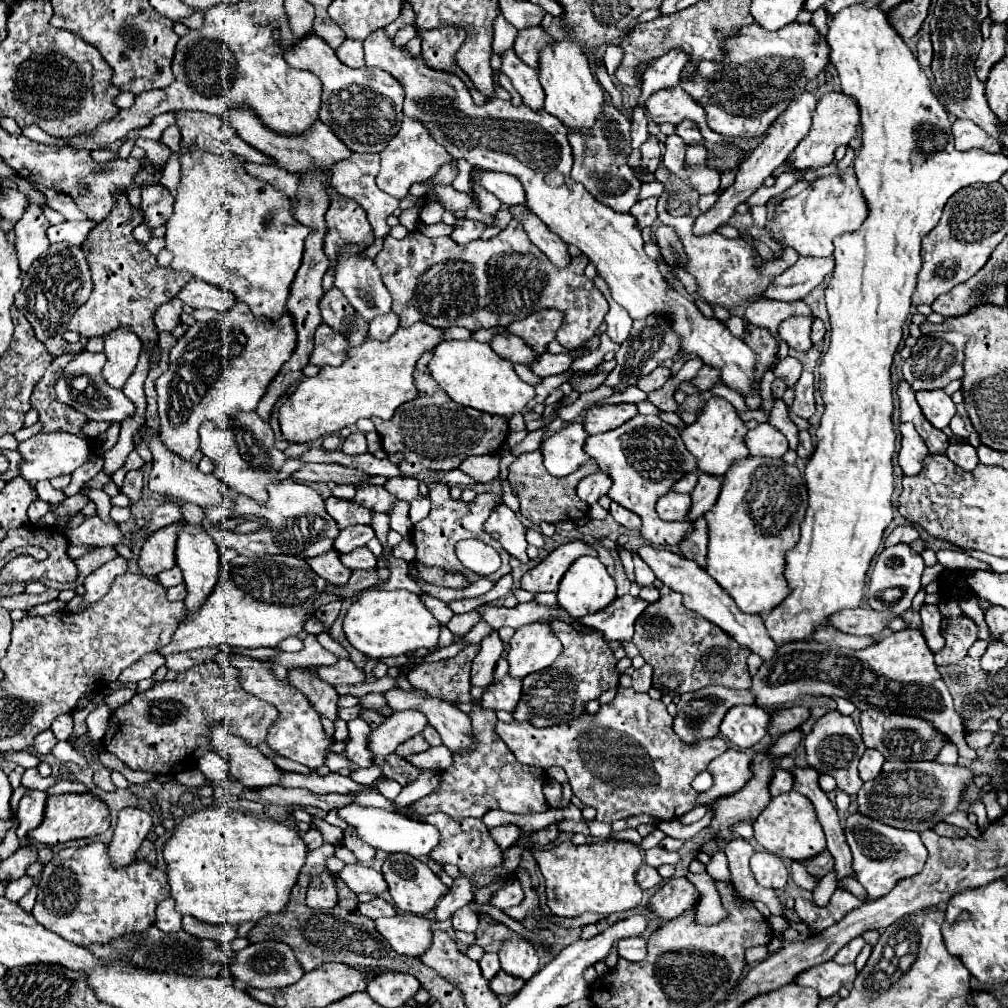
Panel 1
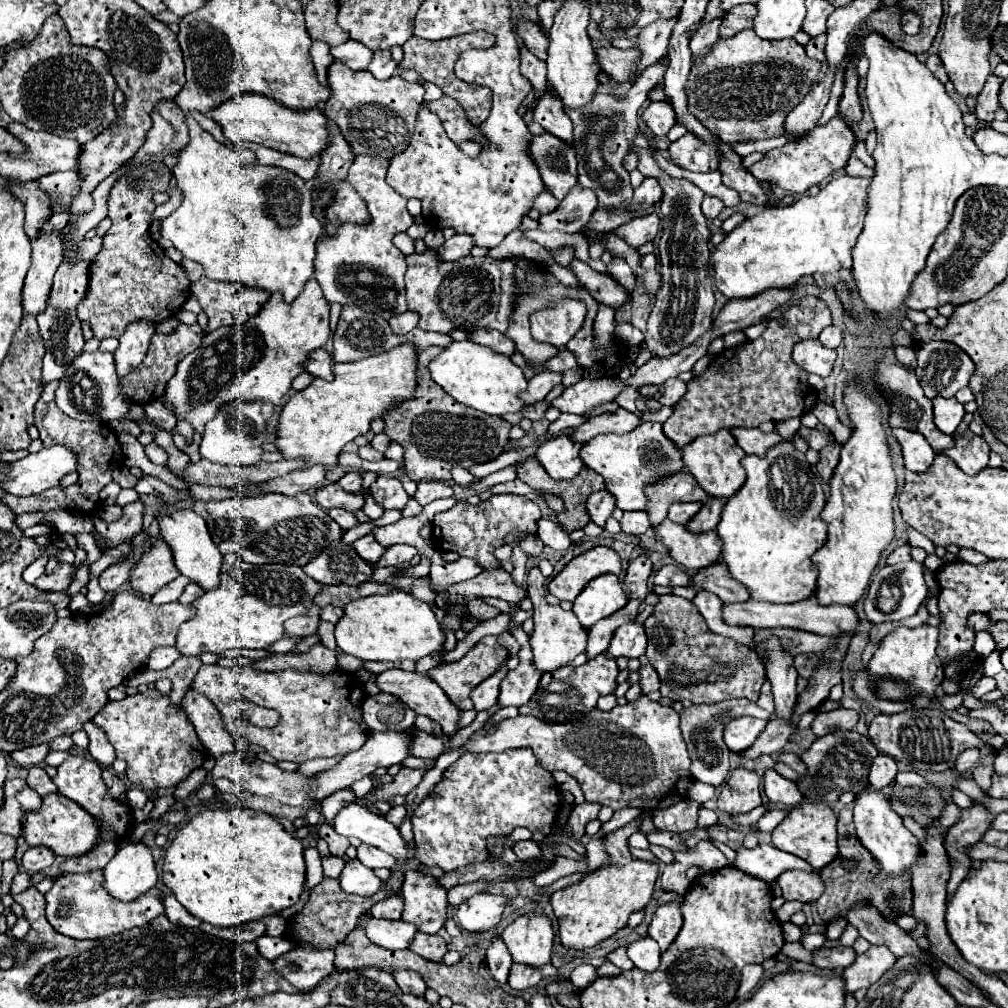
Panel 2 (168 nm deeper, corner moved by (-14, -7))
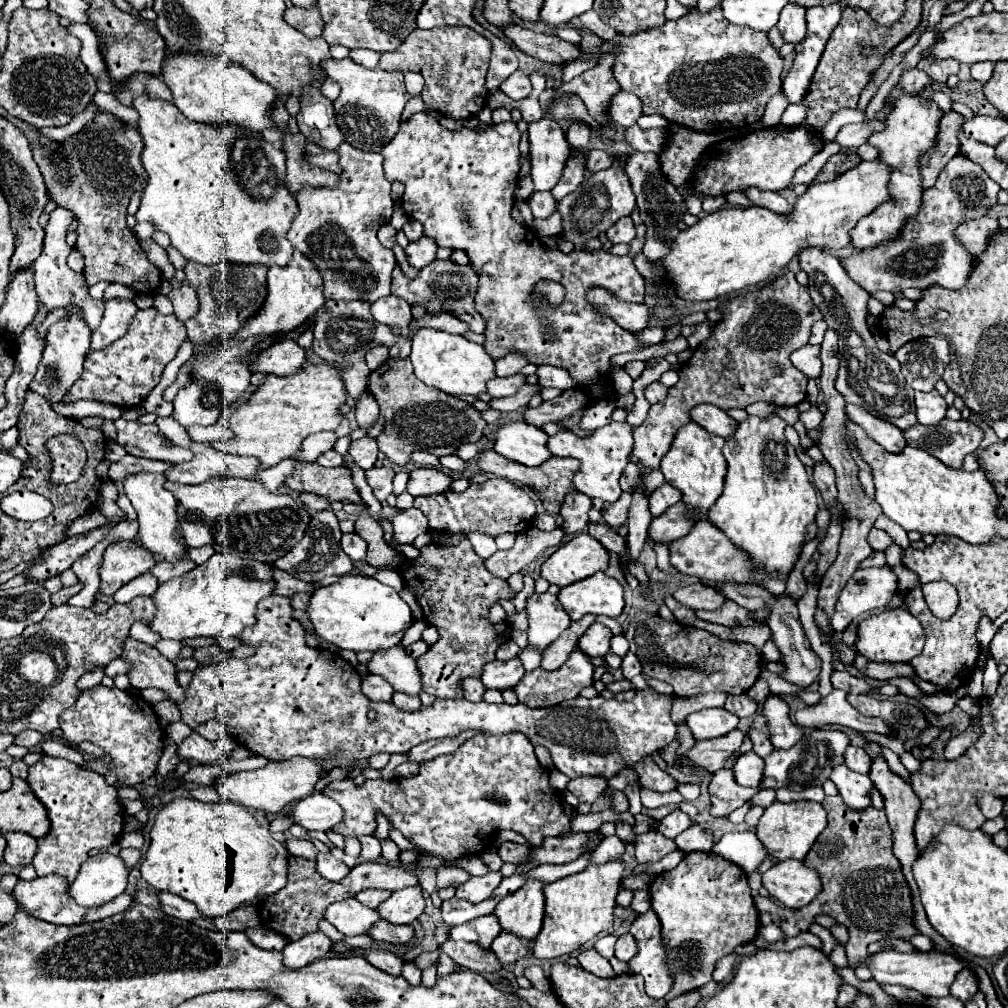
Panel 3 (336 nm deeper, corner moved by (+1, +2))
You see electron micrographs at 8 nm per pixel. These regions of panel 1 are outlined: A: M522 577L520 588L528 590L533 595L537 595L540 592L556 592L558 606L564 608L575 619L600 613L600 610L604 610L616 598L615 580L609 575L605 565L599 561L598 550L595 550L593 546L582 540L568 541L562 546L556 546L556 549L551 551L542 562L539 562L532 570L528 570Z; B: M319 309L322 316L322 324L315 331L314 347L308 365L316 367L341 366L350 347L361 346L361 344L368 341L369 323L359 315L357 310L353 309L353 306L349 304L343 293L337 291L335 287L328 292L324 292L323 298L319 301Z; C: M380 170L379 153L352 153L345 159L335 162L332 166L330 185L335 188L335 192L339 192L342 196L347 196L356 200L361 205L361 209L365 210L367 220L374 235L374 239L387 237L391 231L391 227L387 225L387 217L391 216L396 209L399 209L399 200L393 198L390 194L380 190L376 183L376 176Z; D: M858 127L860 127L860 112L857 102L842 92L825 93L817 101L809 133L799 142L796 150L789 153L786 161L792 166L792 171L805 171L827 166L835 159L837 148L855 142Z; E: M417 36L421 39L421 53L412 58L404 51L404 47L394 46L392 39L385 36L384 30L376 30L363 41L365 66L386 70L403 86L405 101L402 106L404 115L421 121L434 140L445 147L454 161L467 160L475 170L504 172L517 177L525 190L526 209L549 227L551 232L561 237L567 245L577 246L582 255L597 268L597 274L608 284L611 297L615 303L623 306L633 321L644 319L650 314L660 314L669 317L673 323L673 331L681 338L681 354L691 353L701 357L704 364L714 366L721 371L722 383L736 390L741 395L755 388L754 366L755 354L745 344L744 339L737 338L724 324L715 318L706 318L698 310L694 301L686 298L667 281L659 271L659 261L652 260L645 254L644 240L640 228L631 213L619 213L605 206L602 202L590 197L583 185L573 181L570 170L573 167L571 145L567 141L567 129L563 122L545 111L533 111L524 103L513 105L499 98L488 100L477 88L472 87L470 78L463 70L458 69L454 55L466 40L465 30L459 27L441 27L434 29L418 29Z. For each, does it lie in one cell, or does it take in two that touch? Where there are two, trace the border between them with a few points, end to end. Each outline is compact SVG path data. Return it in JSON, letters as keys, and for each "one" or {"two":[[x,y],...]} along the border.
{"A":{"two":[[597,557],[587,554],[579,557],[560,579],[557,592]]},"B":{"two":[[322,323],[339,332],[350,346]]},"C":"one","D":"one","E":{"two":[[420,54],[421,60],[430,68],[454,73],[466,86],[475,104],[488,102]]}}

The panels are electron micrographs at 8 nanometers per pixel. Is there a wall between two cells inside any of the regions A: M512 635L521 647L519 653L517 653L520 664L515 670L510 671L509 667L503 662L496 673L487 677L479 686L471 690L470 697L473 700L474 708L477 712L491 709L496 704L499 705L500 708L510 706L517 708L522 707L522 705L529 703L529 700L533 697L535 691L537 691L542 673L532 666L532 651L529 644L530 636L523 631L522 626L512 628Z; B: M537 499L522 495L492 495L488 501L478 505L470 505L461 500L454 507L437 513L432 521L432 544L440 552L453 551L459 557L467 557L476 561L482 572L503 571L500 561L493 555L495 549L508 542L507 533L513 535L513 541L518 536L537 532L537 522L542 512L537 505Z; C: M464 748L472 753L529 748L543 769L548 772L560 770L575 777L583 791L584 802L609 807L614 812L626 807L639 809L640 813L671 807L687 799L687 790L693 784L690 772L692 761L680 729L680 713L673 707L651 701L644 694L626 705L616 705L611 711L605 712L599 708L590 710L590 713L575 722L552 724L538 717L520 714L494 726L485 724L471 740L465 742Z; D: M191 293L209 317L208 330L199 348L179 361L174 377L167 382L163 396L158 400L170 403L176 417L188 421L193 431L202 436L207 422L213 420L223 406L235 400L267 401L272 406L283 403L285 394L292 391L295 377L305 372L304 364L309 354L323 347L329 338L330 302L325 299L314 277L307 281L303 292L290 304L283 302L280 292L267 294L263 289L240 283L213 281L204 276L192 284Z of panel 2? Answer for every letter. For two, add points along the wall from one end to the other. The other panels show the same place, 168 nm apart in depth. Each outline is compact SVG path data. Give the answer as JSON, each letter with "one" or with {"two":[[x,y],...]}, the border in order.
{"A":{"two":[[510,671],[500,683],[497,703]]},"B":"one","C":"one","D":{"two":[[270,294],[260,309],[241,324],[222,325],[207,331]]}}

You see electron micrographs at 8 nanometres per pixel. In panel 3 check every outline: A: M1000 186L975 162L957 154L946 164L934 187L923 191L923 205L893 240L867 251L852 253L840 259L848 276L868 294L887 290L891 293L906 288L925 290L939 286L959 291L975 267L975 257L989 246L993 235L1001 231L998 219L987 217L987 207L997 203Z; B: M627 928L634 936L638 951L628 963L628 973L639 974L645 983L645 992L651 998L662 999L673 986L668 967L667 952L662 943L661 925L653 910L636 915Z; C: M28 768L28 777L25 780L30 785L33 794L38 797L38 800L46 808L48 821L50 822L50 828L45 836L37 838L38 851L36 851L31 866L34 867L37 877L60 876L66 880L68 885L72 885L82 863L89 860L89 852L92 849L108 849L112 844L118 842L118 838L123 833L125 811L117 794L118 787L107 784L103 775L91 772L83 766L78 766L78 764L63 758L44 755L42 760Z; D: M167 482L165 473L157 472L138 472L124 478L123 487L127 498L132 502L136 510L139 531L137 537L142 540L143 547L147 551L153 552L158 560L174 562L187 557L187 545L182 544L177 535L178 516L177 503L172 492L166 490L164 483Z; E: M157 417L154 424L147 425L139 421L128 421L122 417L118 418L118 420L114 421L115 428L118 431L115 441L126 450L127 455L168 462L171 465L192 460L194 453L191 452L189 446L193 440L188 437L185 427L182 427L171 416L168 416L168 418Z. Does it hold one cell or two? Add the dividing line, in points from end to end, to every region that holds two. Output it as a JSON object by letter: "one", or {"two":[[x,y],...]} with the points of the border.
{"A":{"two":[[985,216],[968,218],[954,231],[956,239],[974,257]]},"B":"one","C":"one","D":"one","E":{"two":[[155,422],[157,428],[172,442],[188,448]]}}

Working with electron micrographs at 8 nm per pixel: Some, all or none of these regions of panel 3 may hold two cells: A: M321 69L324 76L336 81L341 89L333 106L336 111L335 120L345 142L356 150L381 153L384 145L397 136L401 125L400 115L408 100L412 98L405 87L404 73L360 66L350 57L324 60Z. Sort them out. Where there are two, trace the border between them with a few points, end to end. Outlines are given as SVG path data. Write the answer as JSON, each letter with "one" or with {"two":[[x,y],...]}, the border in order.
{"A":"one"}

